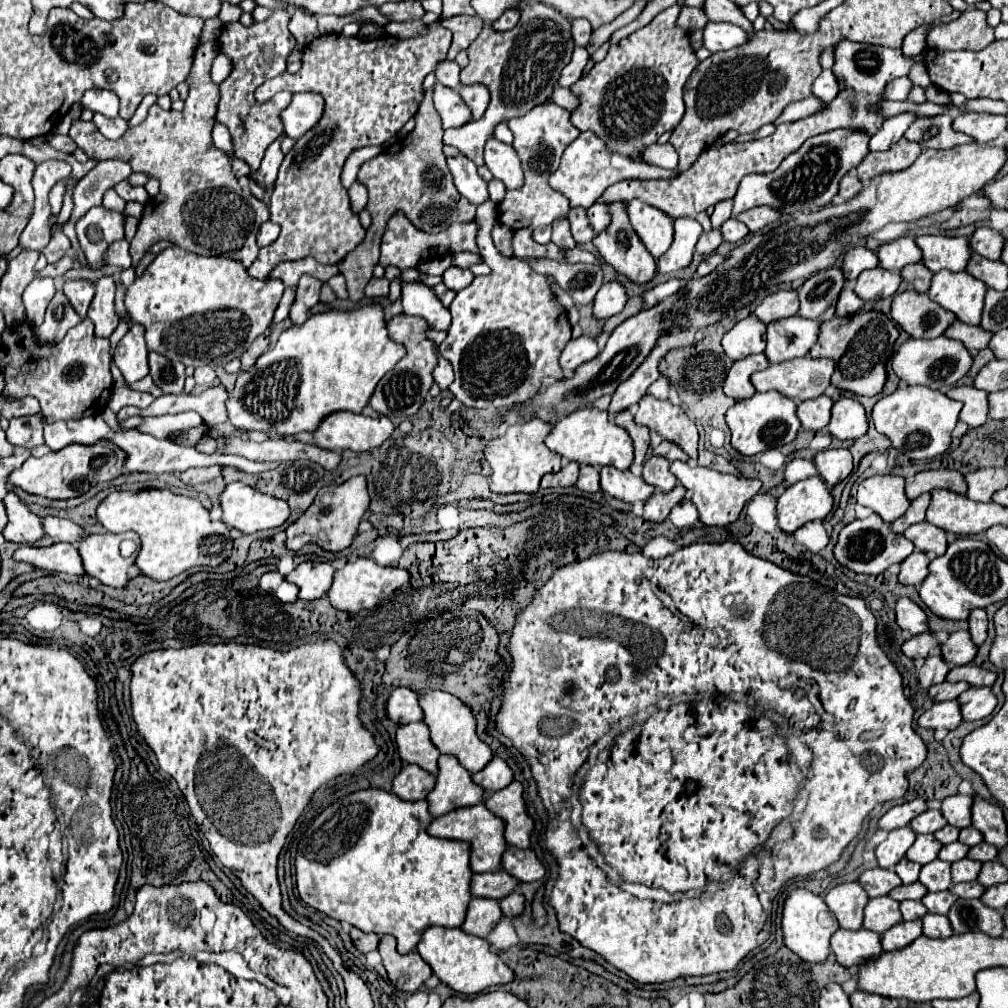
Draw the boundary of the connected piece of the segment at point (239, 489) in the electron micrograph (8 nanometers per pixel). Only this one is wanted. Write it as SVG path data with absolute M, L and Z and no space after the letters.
M240 481L230 483L224 489L220 495L220 507L224 511L222 521L242 533L274 529L284 525L290 517L290 507L286 501L268 497Z

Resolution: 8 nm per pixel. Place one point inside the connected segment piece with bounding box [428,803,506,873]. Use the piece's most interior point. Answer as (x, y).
(484, 831)

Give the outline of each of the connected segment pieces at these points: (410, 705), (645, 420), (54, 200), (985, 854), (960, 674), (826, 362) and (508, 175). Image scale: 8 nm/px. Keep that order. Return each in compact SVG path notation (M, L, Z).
M398 687L390 693L386 701L386 715L396 725L406 725L412 721L422 721L424 713L418 705L418 693L408 691L408 687Z
M644 395L634 415L638 425L656 431L662 439L682 447L692 461L698 459L698 429L686 413L670 401L660 401L652 395Z
M58 183L58 185L52 189L52 195L50 195L50 205L52 205L52 209L62 209L64 193L66 193L66 183Z
M980 843L980 845L976 845L976 847L970 849L968 857L976 859L976 861L982 861L982 863L994 861L998 857L998 849L994 845L990 845L990 843Z
M968 663L968 665L960 665L960 667L952 667L946 681L966 681L970 685L984 685L984 687L992 687L996 679L996 673L994 671L988 671L988 669L982 669L974 663Z
M810 355L770 365L756 371L750 381L756 391L778 391L796 403L820 397L830 385L834 363L830 359L812 359Z
M492 137L486 143L484 159L486 167L492 171L496 179L500 179L506 185L506 189L520 189L524 185L524 171L512 145L500 143Z

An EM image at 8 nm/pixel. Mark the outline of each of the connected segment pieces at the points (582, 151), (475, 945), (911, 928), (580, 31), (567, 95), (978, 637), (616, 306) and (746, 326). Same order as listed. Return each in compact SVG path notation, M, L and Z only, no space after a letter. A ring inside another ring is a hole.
M586 131L586 133L580 133L578 139L566 147L558 171L552 173L550 185L570 199L570 207L586 207L588 209L590 205L596 203L596 199L612 183L618 183L624 179L670 179L674 175L678 175L676 169L668 171L668 169L648 165L644 161L634 161L630 157L612 153L612 151L608 151L606 143L596 133Z
M430 927L426 933L422 933L422 939L418 943L418 953L442 983L464 995L476 995L488 987L510 983L514 979L512 969L498 955L490 951L486 939L468 935L462 929Z
M902 921L894 929L888 929L882 935L882 947L884 947L884 951L898 951L902 947L908 947L920 935L922 935L922 923L920 921L916 921L916 923Z
M574 19L572 21L572 37L574 37L576 45L586 47L590 41L590 35L592 35L592 25L588 19Z
M556 87L554 89L554 95L552 95L552 101L556 103L556 105L560 105L560 107L564 107L566 111L574 111L578 105L580 105L580 101L578 101L578 97L570 91L570 89L562 89L562 87Z
M974 609L968 617L968 623L970 623L970 635L972 635L972 641L976 645L982 645L984 639L986 639L986 631L988 631L988 619L986 619L986 611L984 609Z
M616 281L606 283L606 285L602 285L602 289L594 297L592 317L594 319L610 319L624 309L624 303L626 303L624 287Z
M754 315L738 321L722 339L722 347L732 361L744 359L754 353L762 353L766 347L764 341L766 325L762 325Z

